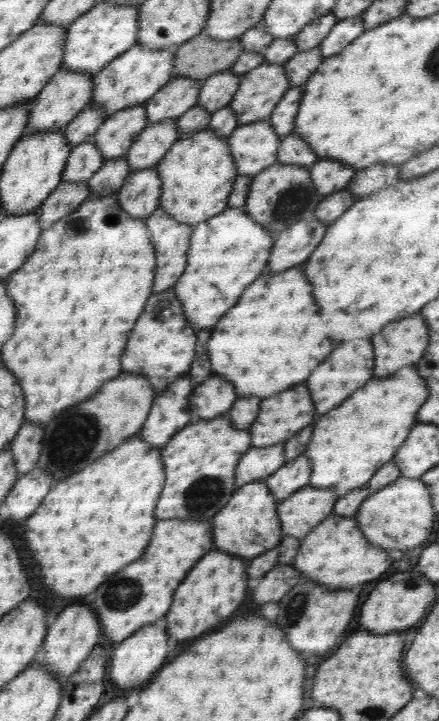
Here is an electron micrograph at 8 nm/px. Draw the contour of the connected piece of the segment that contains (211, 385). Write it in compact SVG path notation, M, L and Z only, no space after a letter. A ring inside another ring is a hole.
M210 376L204 382L193 385L190 402L191 418L200 421L212 421L227 414L238 398L234 386L218 376Z

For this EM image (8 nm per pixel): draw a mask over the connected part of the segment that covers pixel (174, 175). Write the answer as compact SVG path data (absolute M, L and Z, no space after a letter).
M211 127L176 140L155 170L162 186L159 208L176 222L190 227L217 216L228 207L228 197L237 178L226 139L216 135Z

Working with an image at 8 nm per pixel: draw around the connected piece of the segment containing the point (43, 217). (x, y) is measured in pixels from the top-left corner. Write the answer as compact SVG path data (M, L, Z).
M60 182L60 184L48 194L45 202L38 209L38 222L41 230L50 228L52 224L58 222L60 218L72 214L82 205L84 200L90 196L87 184L70 184L70 182Z

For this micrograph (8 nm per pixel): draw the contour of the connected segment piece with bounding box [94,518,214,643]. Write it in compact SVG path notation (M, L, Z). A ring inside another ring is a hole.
M172 518L156 522L152 538L154 540L150 540L146 552L136 562L132 562L132 566L126 566L124 570L120 570L120 574L110 576L108 582L98 586L98 590L94 592L97 620L102 624L108 640L113 643L123 642L141 627L160 622L170 608L174 590L184 580L188 570L200 556L208 554L208 550L214 548L210 526L194 520L182 522Z

